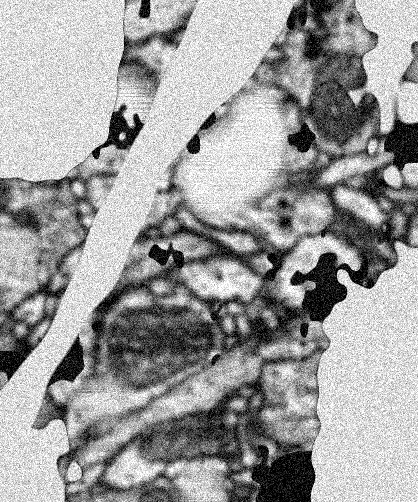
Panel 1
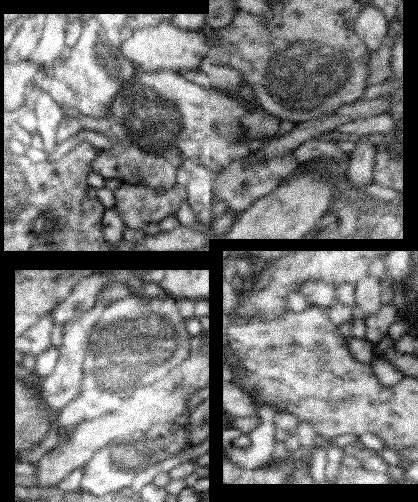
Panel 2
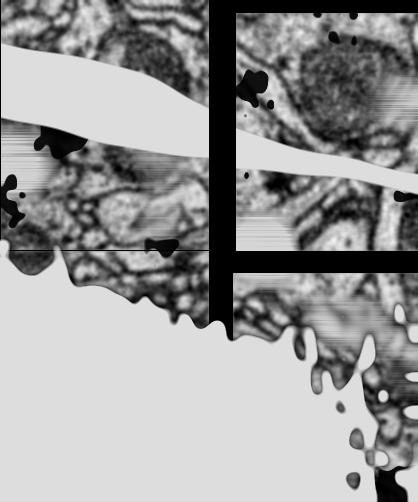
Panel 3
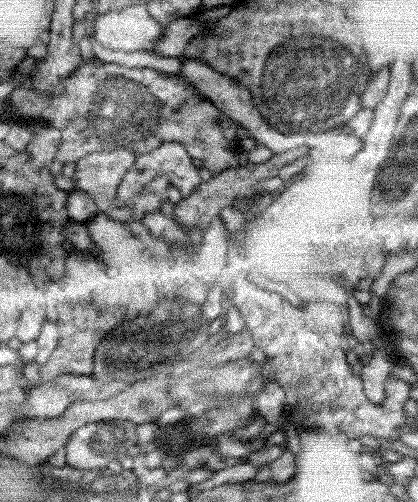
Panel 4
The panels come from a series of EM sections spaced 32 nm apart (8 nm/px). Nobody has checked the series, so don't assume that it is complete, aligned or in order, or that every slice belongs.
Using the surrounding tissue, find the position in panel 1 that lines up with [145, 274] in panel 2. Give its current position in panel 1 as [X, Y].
[153, 271]

